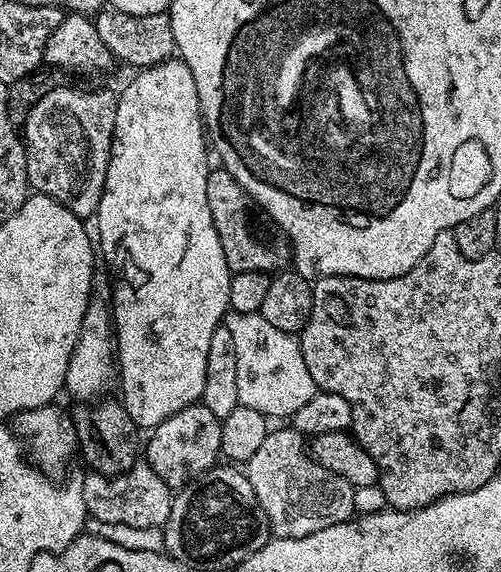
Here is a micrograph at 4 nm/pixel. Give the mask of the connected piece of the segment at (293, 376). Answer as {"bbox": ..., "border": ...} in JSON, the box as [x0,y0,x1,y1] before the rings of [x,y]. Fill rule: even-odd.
{"bbox":[226,313,318,415],"border":[[[229,313],[226,324],[230,328],[230,336],[234,340],[234,356],[238,360],[238,400],[241,406],[254,408],[254,412],[267,415],[268,410],[285,410],[291,412],[302,408],[310,396],[318,393],[310,371],[306,369],[306,360],[302,360],[302,348],[299,337],[282,332],[282,328],[274,328],[260,313]]]}

